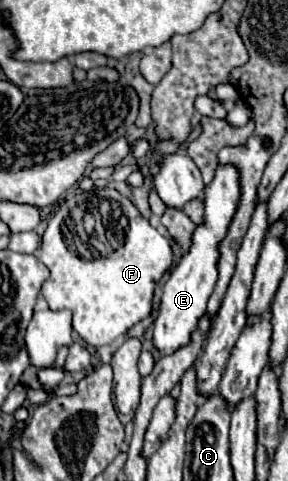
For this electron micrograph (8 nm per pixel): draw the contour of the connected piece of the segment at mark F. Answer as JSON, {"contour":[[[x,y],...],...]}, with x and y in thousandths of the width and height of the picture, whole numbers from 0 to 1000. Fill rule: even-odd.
{"contour":[[[323,391],[316,399],[281,399],[260,416],[267,420],[247,437],[240,428],[198,437],[149,486],[135,541],[170,557],[177,574],[149,590],[142,615],[163,624],[177,644],[247,644],[253,686],[302,719],[351,723],[420,703],[462,674],[524,653],[538,586],[601,549],[601,520],[587,499],[552,486],[517,457],[483,445],[462,420],[420,407],[406,395]]]}

